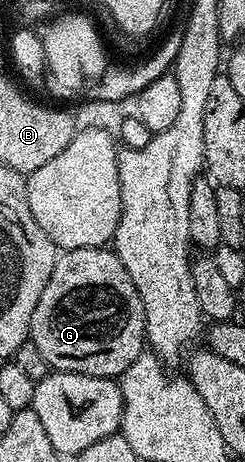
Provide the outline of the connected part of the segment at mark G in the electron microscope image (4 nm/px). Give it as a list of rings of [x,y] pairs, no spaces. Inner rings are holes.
[[[109,248],[68,249],[59,252],[56,267],[40,294],[40,303],[32,311],[32,327],[29,340],[40,347],[40,355],[49,363],[51,370],[63,373],[83,373],[93,377],[121,378],[122,373],[136,363],[146,345],[146,320],[144,303],[136,291],[124,263]]]

